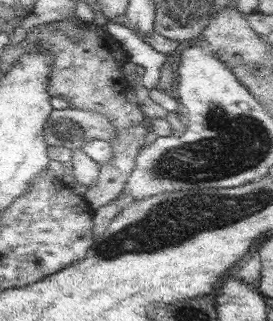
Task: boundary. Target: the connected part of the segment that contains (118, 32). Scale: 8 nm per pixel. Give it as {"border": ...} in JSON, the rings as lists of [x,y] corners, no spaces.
{"border":[[[108,20],[103,27],[122,46],[129,61],[146,69],[146,73],[140,77],[143,85],[149,90],[155,89],[161,74],[161,67],[169,61],[169,56],[154,50],[127,25]]]}

